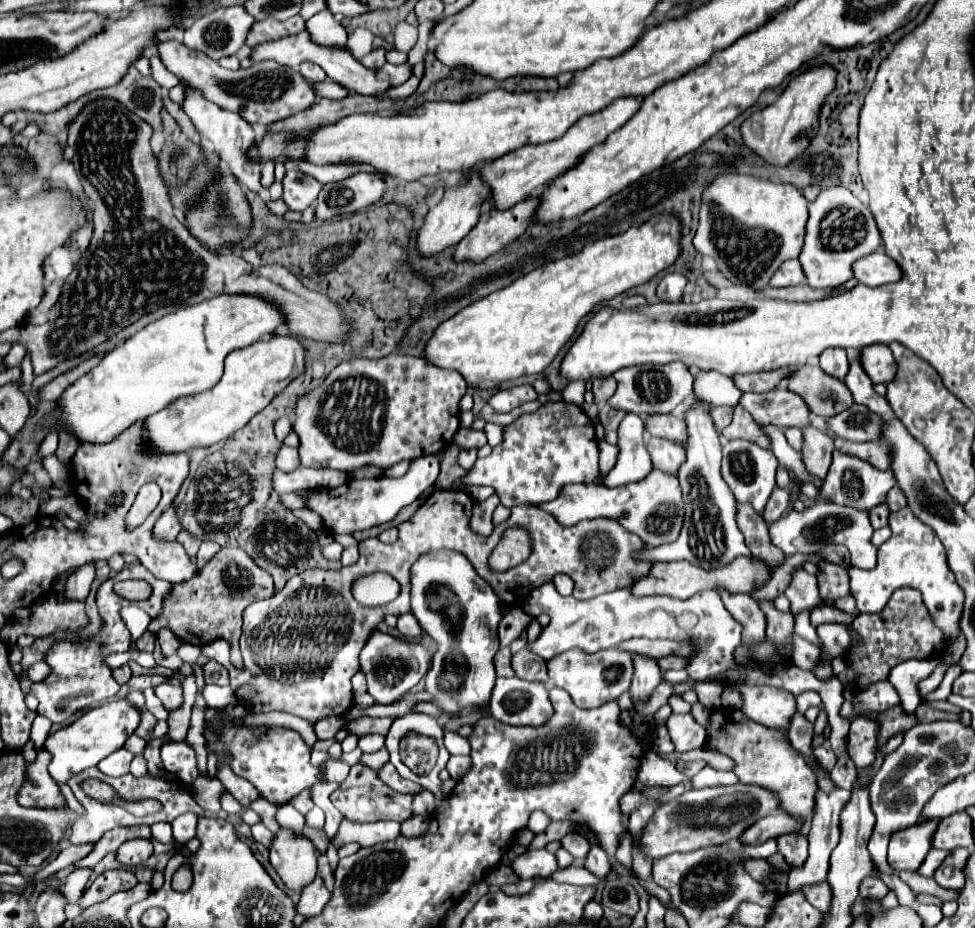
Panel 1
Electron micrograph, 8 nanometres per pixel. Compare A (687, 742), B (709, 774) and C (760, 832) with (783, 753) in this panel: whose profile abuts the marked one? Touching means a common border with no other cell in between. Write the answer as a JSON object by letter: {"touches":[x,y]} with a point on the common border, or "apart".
{"A":{"touches":[705,736]},"B":{"touches":[736,776]},"C":{"touches":[786,813]}}

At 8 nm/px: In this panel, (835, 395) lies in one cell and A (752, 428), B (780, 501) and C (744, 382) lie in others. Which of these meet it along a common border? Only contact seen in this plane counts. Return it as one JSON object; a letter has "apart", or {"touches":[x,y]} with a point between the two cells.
{"A":"apart","B":"apart","C":{"touches":[788,377]}}

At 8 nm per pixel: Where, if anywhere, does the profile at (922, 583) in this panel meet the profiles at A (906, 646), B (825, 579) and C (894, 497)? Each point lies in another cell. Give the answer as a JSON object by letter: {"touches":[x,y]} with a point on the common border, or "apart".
{"A":{"touches":[923,603]},"B":{"touches":[849,581]},"C":{"touches":[898,509]}}

